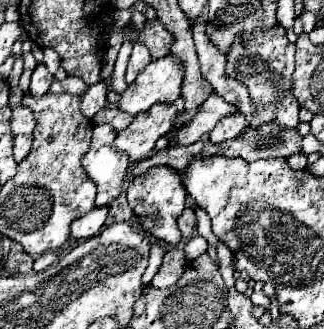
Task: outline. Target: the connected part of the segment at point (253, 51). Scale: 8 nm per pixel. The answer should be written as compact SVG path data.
M257 26L255 38L249 44L235 40L231 52L227 54L227 74L241 80L249 90L251 102L255 106L250 125L258 128L275 121L280 128L297 128L299 124L299 104L291 94L291 76L295 70L295 44L287 40L285 28L275 26L269 32L263 32Z

